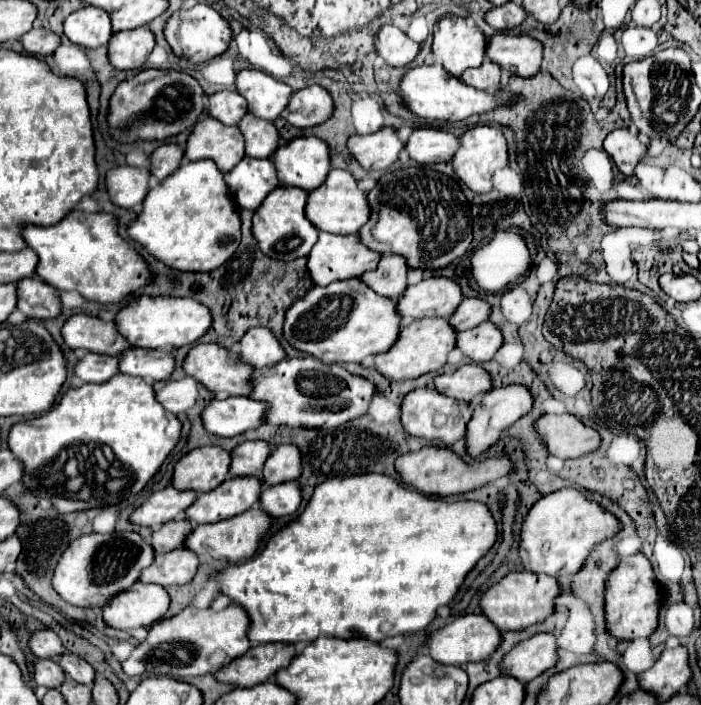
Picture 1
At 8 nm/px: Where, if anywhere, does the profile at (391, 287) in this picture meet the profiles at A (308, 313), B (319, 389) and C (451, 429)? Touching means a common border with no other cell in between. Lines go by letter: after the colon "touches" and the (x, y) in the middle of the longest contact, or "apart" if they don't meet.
A: touches (374, 291)
B: apart
C: apart

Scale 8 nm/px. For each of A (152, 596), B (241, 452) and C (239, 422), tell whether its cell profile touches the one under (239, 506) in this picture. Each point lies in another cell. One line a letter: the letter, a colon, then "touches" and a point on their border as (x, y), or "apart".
A: apart
B: touches (243, 476)
C: apart

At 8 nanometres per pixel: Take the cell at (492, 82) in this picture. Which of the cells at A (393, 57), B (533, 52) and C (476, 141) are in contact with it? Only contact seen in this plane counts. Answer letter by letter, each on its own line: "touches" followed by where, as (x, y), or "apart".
A: apart
B: touches (494, 64)
C: apart

